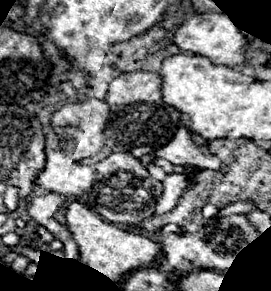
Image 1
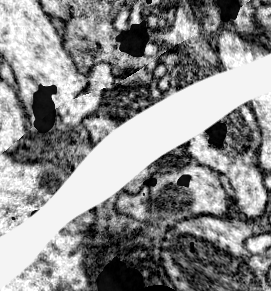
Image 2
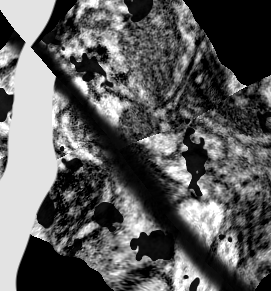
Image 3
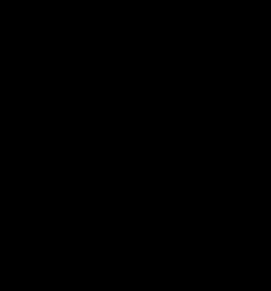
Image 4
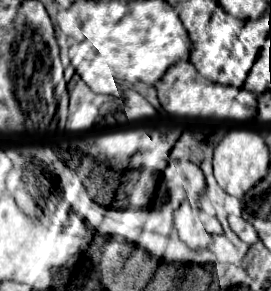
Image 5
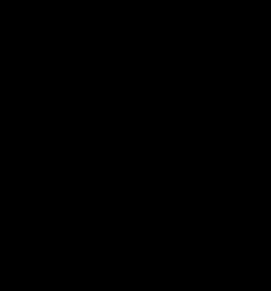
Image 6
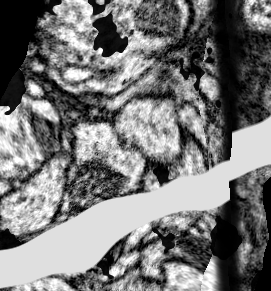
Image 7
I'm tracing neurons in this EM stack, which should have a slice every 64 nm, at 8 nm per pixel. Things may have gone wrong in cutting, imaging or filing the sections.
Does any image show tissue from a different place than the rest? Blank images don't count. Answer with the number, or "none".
5

